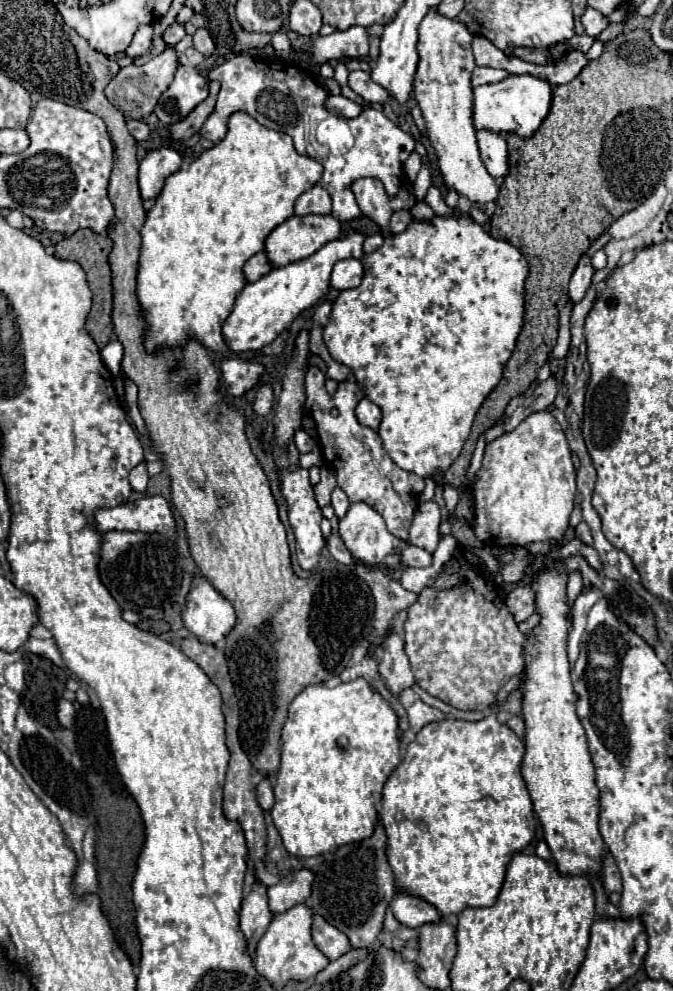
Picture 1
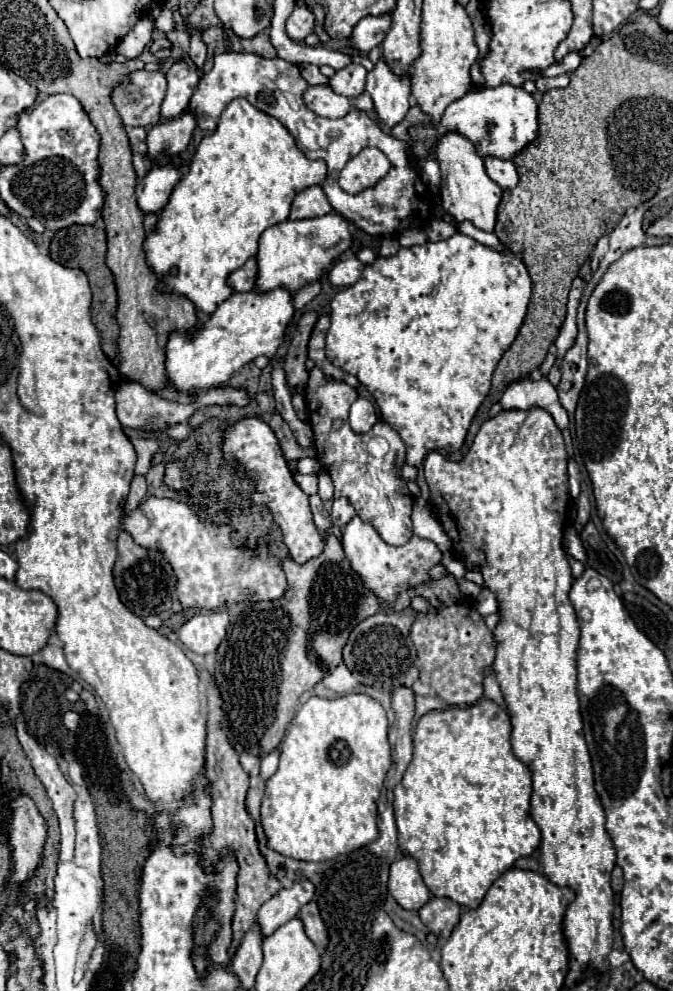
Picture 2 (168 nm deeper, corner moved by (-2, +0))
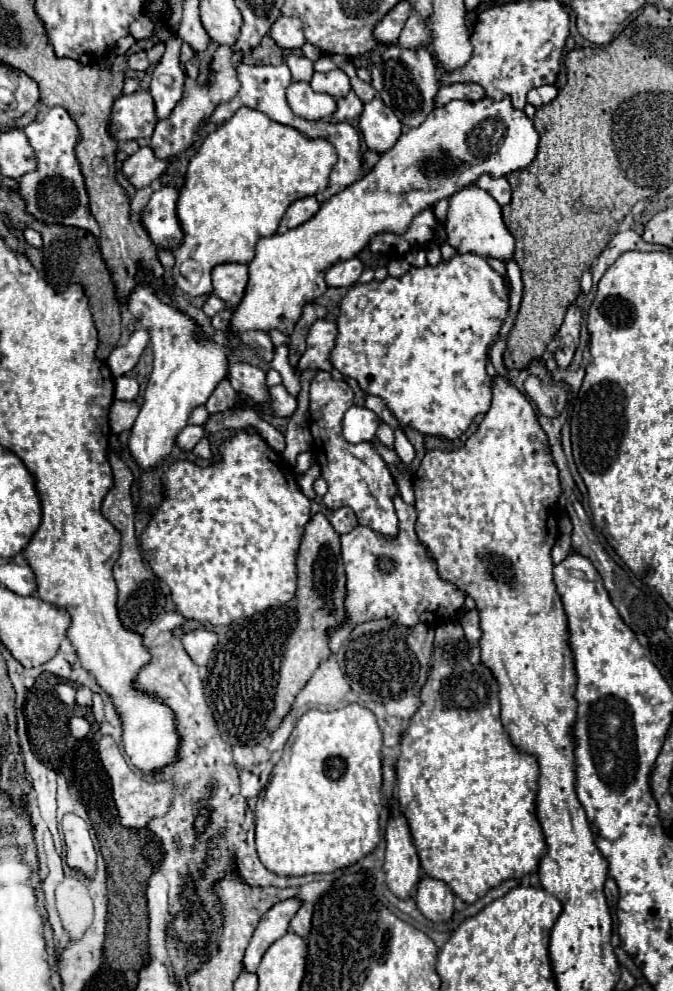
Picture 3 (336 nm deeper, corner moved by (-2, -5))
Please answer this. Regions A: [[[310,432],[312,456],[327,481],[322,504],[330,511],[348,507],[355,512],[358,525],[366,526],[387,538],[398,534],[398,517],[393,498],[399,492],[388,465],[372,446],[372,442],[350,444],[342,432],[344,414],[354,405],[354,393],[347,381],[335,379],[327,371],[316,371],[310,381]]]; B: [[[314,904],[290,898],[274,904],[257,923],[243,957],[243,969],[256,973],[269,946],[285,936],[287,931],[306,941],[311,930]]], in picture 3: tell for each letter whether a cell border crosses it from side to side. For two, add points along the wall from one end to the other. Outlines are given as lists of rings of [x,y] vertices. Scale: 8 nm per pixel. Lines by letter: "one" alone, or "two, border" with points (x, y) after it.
A: one
B: two, border (301, 902), (290, 919), (288, 924), (289, 930)

